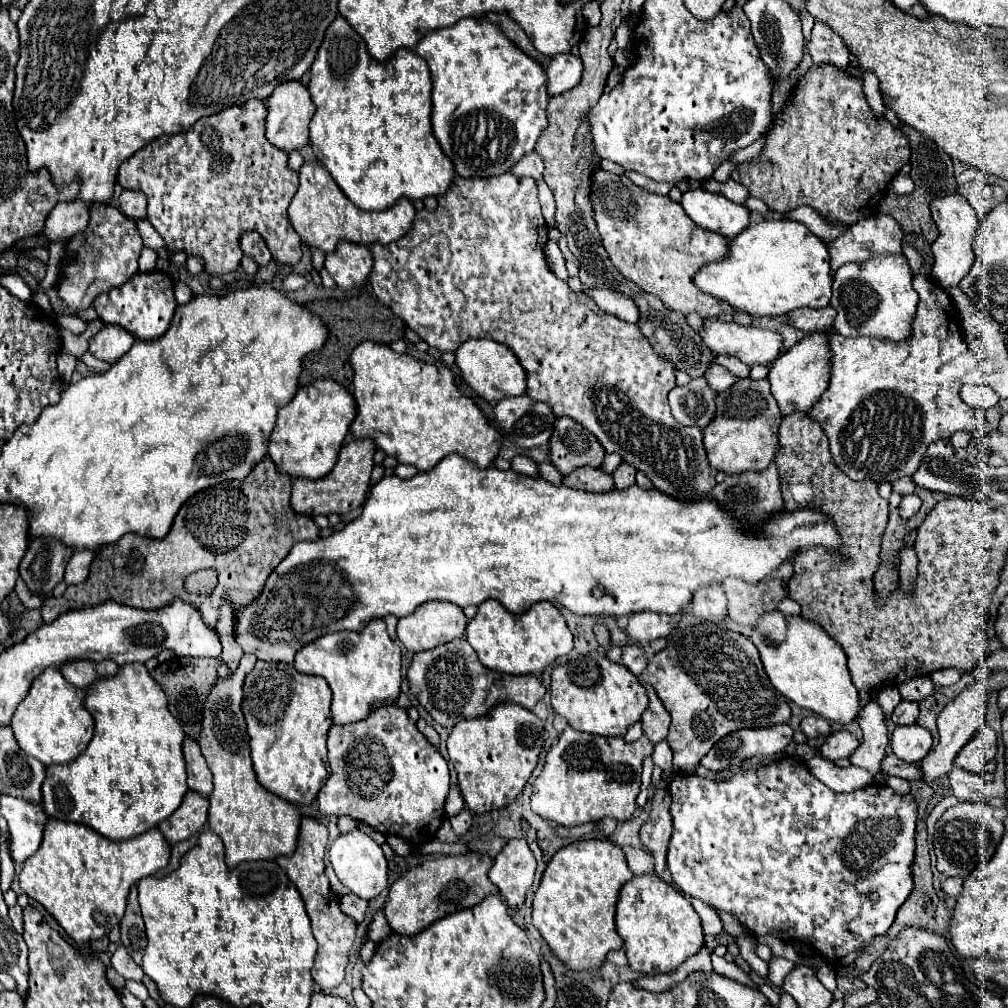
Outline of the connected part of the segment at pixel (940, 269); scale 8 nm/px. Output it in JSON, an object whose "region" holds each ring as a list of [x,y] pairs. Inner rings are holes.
{"region":[[[946,193],[940,197],[934,197],[930,203],[930,211],[932,217],[940,229],[940,237],[932,243],[932,255],[934,255],[934,263],[932,263],[932,271],[930,277],[942,287],[956,287],[962,279],[962,275],[966,275],[966,271],[970,271],[972,263],[974,263],[974,253],[972,253],[972,241],[974,241],[974,233],[976,233],[976,213],[972,209],[972,205],[960,195],[960,193]]]}

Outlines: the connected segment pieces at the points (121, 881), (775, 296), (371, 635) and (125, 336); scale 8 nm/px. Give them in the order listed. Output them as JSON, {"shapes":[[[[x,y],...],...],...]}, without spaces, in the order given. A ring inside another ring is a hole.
{"shapes":[[[[48,819],[44,825],[44,839],[38,851],[24,861],[20,871],[20,885],[28,897],[34,897],[40,905],[46,907],[48,913],[56,917],[56,921],[66,929],[66,933],[76,943],[86,943],[90,939],[100,939],[114,925],[118,925],[124,917],[126,899],[130,893],[130,887],[158,869],[164,869],[170,859],[170,845],[158,831],[158,827],[152,827],[150,831],[144,831],[132,839],[126,841],[110,841],[104,835],[98,835],[88,825],[78,825],[72,821],[58,821]]],[[[768,219],[748,225],[732,243],[724,261],[710,263],[696,275],[698,289],[724,299],[738,311],[760,317],[786,315],[800,307],[826,307],[832,297],[828,245],[802,223]]],[[[384,619],[370,621],[360,633],[338,631],[308,643],[298,651],[294,667],[300,673],[320,675],[328,681],[334,695],[332,721],[338,725],[360,721],[374,707],[396,703],[400,695],[400,683],[402,683],[400,647],[388,637]]],[[[106,325],[102,331],[98,331],[88,341],[88,349],[96,359],[114,363],[118,357],[122,357],[134,343],[134,335],[130,335],[122,327]]]]}

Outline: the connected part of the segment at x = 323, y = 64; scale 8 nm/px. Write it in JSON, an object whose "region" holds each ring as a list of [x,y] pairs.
{"region":[[[336,15],[310,67],[308,91],[316,105],[316,113],[310,121],[310,145],[318,161],[330,171],[332,179],[354,205],[364,211],[384,211],[400,197],[412,201],[438,197],[450,187],[454,167],[442,153],[430,123],[430,71],[426,61],[412,49],[400,49],[390,59],[376,61],[368,55],[364,39],[342,15]]]}

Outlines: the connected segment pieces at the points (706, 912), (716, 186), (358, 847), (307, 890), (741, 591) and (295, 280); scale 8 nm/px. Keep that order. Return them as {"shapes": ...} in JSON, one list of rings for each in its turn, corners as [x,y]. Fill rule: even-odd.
{"shapes":[[[[692,899],[692,907],[700,915],[706,935],[718,935],[722,931],[722,919],[718,917],[718,913],[710,905],[706,905],[706,903],[698,901],[698,899]]],[[[708,179],[708,181],[702,183],[702,187],[708,189],[708,191],[714,191],[714,193],[722,193],[724,197],[728,197],[728,199],[734,201],[734,203],[744,203],[744,201],[750,197],[748,189],[746,189],[742,183],[734,181],[734,179],[728,179],[728,181],[724,181],[724,183],[718,183],[718,181],[714,181],[714,179]]],[[[358,827],[348,831],[348,833],[340,833],[336,837],[336,841],[330,845],[328,857],[330,857],[330,863],[332,863],[338,879],[358,897],[368,901],[368,899],[374,899],[382,889],[386,889],[388,865],[386,865],[386,857],[382,853],[382,847],[370,835],[360,831]]],[[[302,817],[296,851],[292,855],[276,857],[276,863],[294,881],[294,885],[298,887],[298,891],[306,903],[306,911],[312,921],[312,933],[318,941],[312,977],[322,991],[330,991],[344,981],[344,969],[348,965],[350,947],[356,939],[356,923],[352,919],[346,919],[346,915],[342,915],[340,905],[338,905],[338,897],[332,895],[330,885],[328,885],[328,877],[324,875],[326,843],[328,843],[328,829],[312,817]]],[[[784,561],[780,567],[756,585],[742,579],[724,579],[722,587],[728,597],[728,617],[742,625],[754,625],[764,611],[774,611],[788,595],[788,579],[792,563]]],[[[291,273],[283,279],[284,290],[287,292],[297,291],[295,288],[304,288],[307,284],[307,280],[304,276]]]]}

